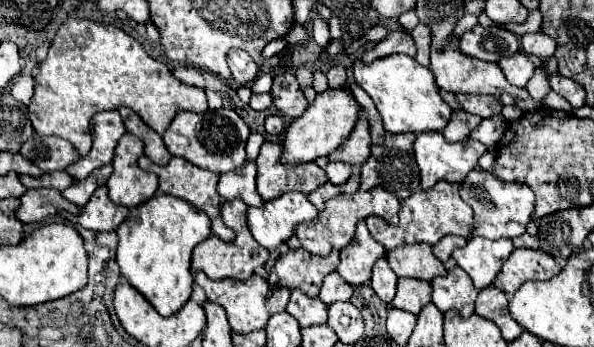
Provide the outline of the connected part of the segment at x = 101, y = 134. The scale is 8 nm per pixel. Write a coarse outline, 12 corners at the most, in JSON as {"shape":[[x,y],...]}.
{"shape":[[119,111],[93,115],[93,147],[69,175],[77,181],[109,165],[125,133]]}

